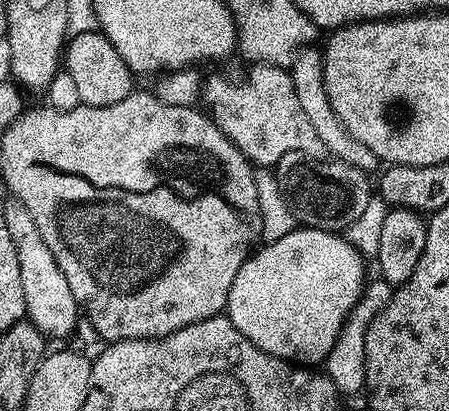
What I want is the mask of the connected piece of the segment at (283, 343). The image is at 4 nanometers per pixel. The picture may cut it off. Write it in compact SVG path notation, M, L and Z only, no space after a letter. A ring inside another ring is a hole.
M296 226L280 240L264 242L243 262L241 269L237 269L233 289L229 289L225 314L241 334L257 345L257 349L273 357L296 365L326 364L347 314L363 295L363 263L365 256L342 234L316 227Z

